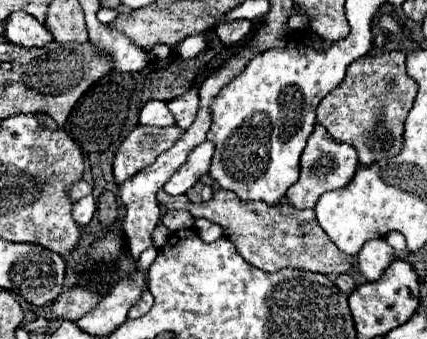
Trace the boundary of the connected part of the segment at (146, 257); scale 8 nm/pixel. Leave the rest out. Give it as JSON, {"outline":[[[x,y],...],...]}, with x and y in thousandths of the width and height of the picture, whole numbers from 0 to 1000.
{"outline":[[[363,726],[344,732],[344,737],[340,737],[321,767],[321,796],[330,796],[330,802],[342,811],[349,785],[354,785],[358,767],[363,767],[363,755],[368,755],[368,732],[363,732]]]}

